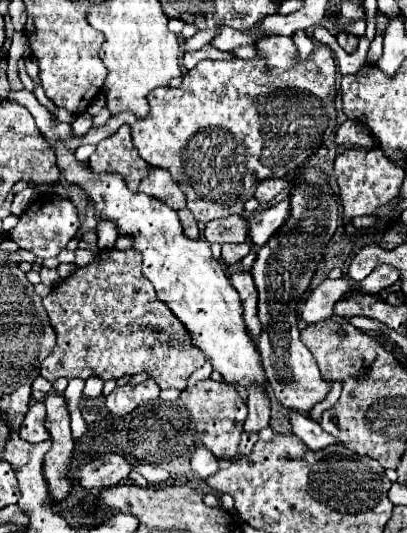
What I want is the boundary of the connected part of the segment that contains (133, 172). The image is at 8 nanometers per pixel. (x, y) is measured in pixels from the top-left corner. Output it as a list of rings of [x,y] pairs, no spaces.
[[[120,128],[114,136],[102,140],[96,152],[90,156],[90,168],[98,174],[118,172],[124,176],[130,190],[138,190],[140,180],[148,174],[148,164],[140,158],[132,144],[130,128]]]

